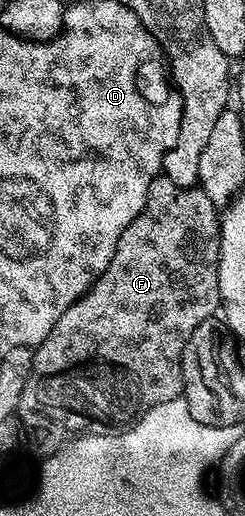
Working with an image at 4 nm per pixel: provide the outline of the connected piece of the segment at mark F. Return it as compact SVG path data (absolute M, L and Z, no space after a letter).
M165 177L154 178L151 188L147 188L145 206L139 212L139 216L135 216L135 220L131 220L131 224L127 224L123 236L119 236L119 240L115 244L115 252L111 256L111 264L107 264L107 268L94 280L89 291L79 300L75 300L75 304L71 304L71 308L67 308L67 312L63 312L63 316L59 316L59 320L55 320L55 328L51 328L51 332L47 332L47 340L43 340L33 350L33 371L27 377L27 382L23 385L22 390L25 394L25 402L33 402L33 406L37 406L36 414L40 410L45 410L45 414L49 414L49 418L57 418L57 422L65 422L65 426L77 426L77 430L82 434L88 434L90 430L101 430L101 422L105 422L105 426L113 426L113 422L125 422L125 418L129 418L129 414L133 414L138 419L151 407L163 404L172 398L182 397L185 389L181 371L183 348L187 344L191 332L195 332L195 328L199 328L199 324L210 321L219 310L217 296L218 207L213 205L211 196L207 196L207 192L203 192L200 185L180 186L179 183L172 182L171 179Z

